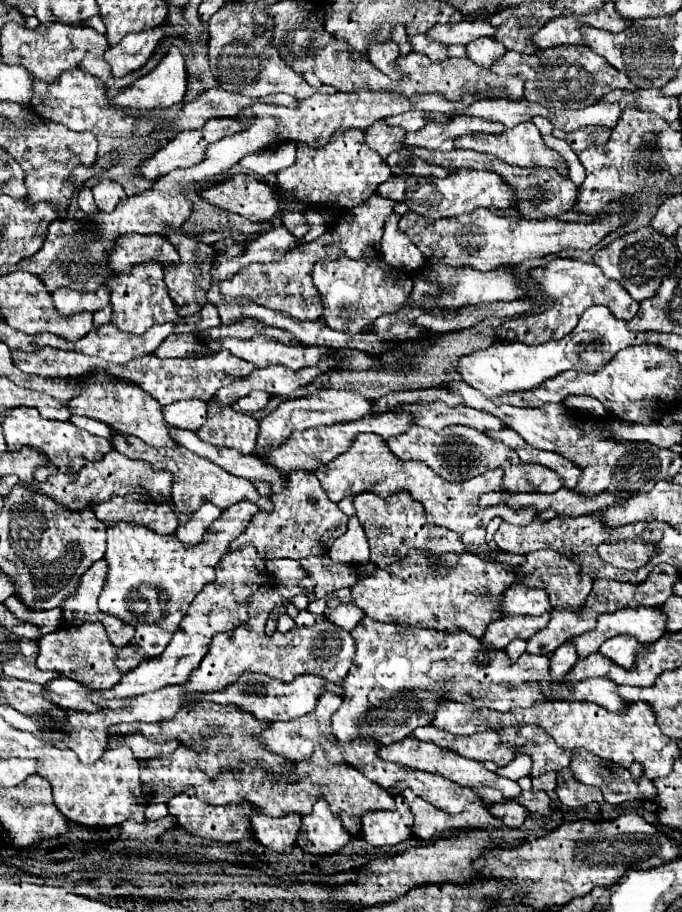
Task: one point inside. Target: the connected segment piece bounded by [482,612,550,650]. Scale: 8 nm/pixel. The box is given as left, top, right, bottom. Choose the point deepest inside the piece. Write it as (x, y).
(498, 635)

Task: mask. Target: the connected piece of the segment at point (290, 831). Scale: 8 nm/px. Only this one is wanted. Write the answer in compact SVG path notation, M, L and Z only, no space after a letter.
M254 808L250 816L250 824L258 842L262 842L264 846L276 852L290 852L290 848L296 844L300 818L302 816L298 816L296 812L292 812L292 816L272 818L266 816L260 808Z

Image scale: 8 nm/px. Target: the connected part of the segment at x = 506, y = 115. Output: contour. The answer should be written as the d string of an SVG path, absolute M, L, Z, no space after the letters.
M503 98L478 100L468 106L466 110L458 111L456 114L498 121L507 128L513 128L520 122L526 121L526 117L522 118L526 116L526 108L522 108L522 104L514 104L514 100Z

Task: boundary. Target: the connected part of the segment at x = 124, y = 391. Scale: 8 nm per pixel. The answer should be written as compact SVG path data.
M98 368L90 370L86 376L80 376L80 380L82 380L82 392L78 396L72 396L70 402L66 402L72 414L106 422L108 426L120 432L138 436L150 446L176 446L176 442L168 434L170 424L162 418L162 412L160 412L162 406L138 384L124 382L120 378L110 376L106 370L98 370Z

